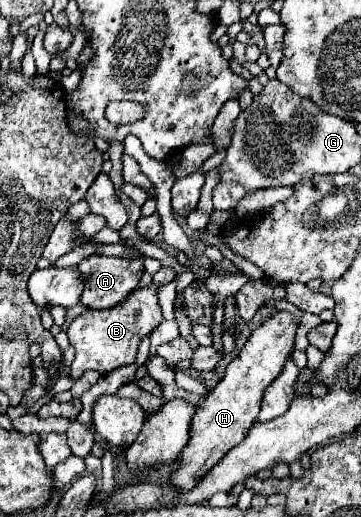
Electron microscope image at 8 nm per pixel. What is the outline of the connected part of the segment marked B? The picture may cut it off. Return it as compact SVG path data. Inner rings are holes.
M151 283L149 287L137 287L127 301L109 307L107 311L87 309L69 325L67 335L71 347L75 349L75 361L69 367L71 379L79 379L83 371L95 369L99 373L109 373L121 365L129 365L135 361L139 341L149 335L161 323L161 309L157 301L157 285Z

